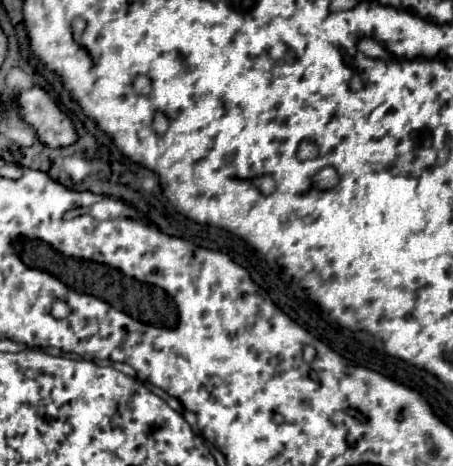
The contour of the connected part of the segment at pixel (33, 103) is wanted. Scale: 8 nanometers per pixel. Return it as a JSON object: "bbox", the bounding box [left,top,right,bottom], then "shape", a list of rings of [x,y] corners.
{"bbox":[16,86,78,148],"shape":[[[34,86],[26,90],[26,94],[18,94],[16,104],[20,108],[20,118],[36,130],[42,144],[64,148],[78,140],[72,120],[56,106],[46,90]]]}

